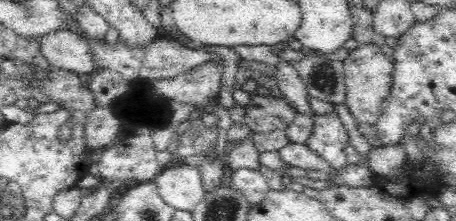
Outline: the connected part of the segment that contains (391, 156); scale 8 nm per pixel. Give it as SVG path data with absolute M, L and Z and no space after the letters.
M389 145L386 148L372 149L367 156L361 156L357 162L359 165L371 168L375 174L382 176L389 175L396 167L406 164L406 149L404 145Z

